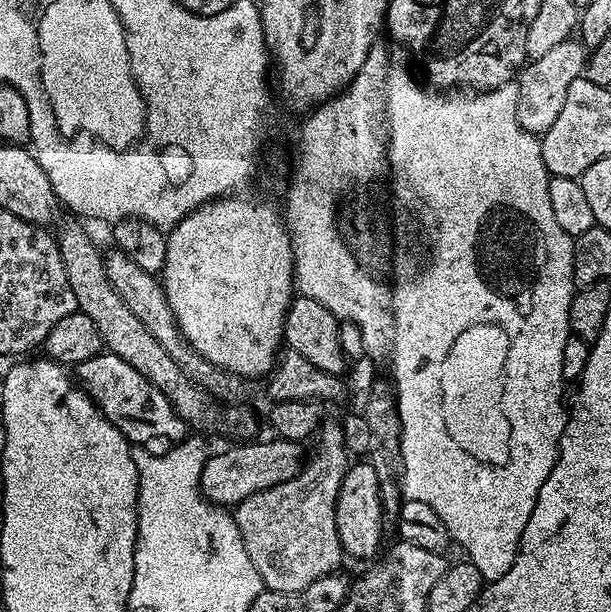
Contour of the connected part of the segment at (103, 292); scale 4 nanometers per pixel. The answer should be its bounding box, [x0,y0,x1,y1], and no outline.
[54,219,256,438]

